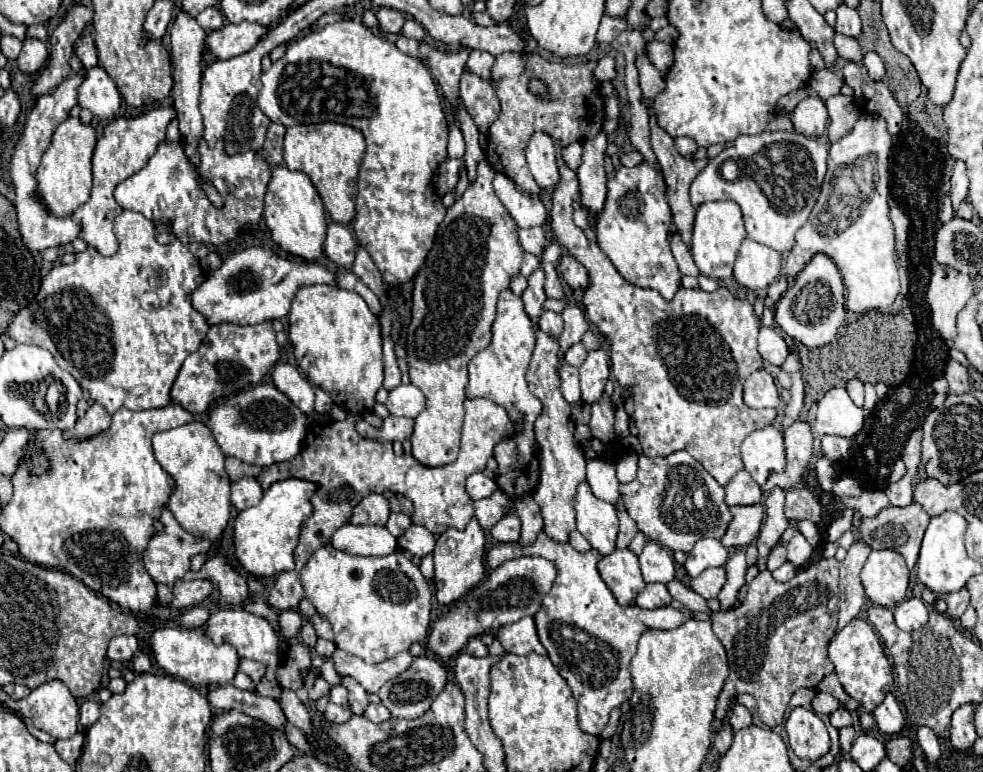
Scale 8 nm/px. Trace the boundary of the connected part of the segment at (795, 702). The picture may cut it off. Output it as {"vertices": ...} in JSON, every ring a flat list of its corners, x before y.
{"vertices":[[807,688,797,690,797,692,791,696,791,702,789,702,789,706,787,706,785,715,788,716,795,706,803,706,805,710,811,710,809,698,813,698,813,694,815,694,815,690,807,690]]}

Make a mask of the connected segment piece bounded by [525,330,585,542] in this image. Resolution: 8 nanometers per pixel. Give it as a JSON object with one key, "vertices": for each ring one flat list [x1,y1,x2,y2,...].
{"vertices":[[537,330,537,346,535,346,531,364,525,374,531,394,535,398,539,398,543,404,543,412,533,424,535,442,539,446,539,464,541,464,539,486,533,492,533,498,541,506,541,514,545,518,545,534,549,534,549,538,553,538,557,542,567,542,569,534,575,530,573,494,577,490,577,482,581,482,581,478,585,478,585,458,573,438,575,426,569,420,571,406,565,402,565,398,561,398,561,392,559,392,561,380,557,378,557,362,559,362,557,340,549,338,545,332]]}

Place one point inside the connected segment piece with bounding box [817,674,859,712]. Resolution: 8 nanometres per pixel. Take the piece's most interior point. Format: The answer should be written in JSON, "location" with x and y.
{"location":[830,684]}

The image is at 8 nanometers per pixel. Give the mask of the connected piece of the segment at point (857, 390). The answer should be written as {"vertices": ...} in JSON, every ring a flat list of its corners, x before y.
{"vertices":[[849,380,849,384,847,384,847,392,849,392,849,396,851,396,851,400,859,406,859,408,863,408,863,384,859,382,859,380]]}

